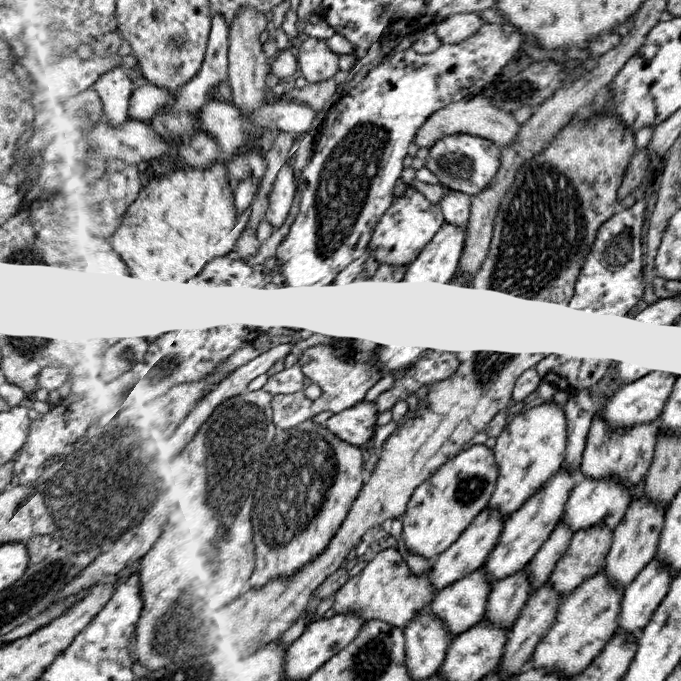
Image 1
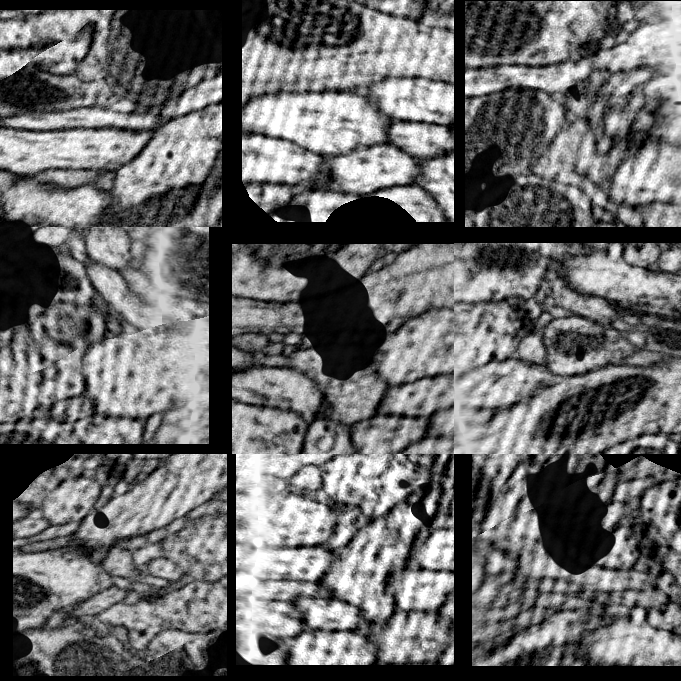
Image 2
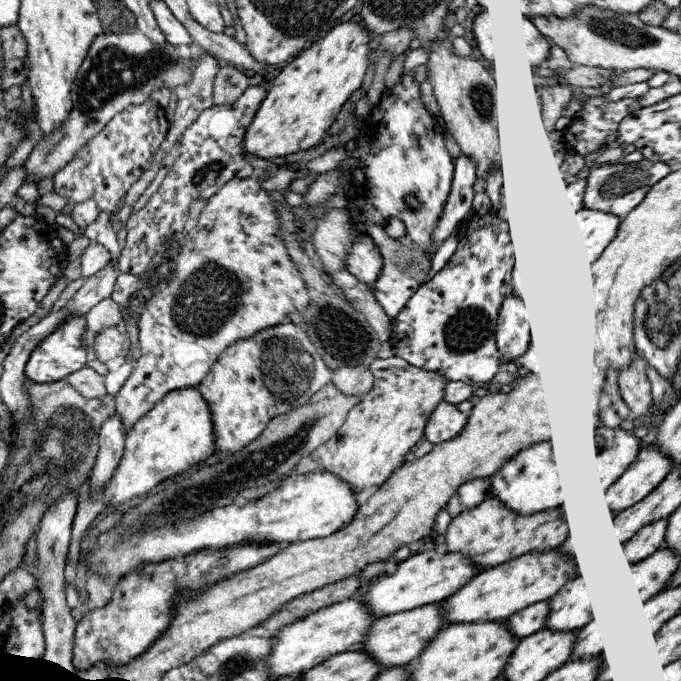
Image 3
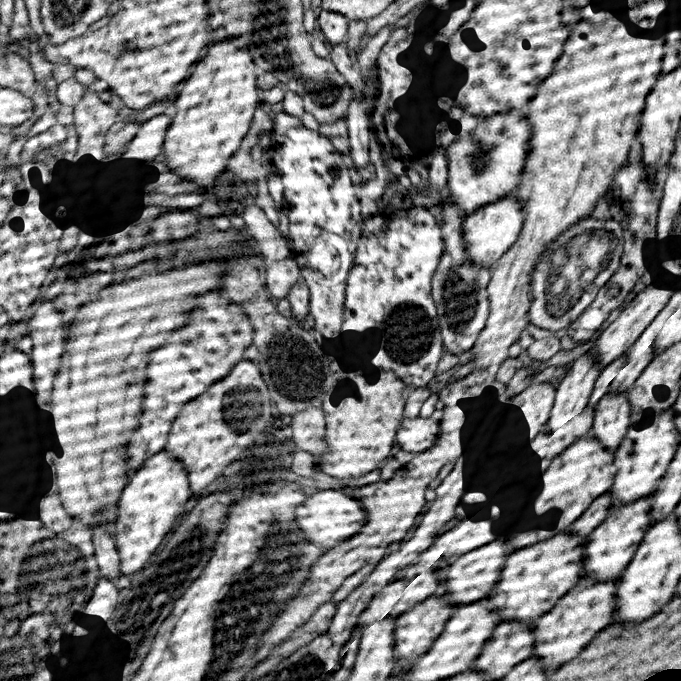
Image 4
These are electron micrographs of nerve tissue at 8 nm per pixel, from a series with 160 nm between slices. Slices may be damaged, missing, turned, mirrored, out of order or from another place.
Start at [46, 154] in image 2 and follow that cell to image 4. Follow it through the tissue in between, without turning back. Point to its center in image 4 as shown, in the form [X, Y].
[156, 496]

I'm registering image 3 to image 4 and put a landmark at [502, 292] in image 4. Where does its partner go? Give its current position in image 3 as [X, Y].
[604, 274]

